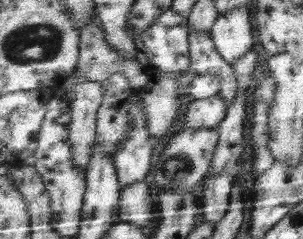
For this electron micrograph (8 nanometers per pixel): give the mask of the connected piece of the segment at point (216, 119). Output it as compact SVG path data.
M221 94L188 103L183 128L201 129L205 127L219 127L227 118L229 101Z

